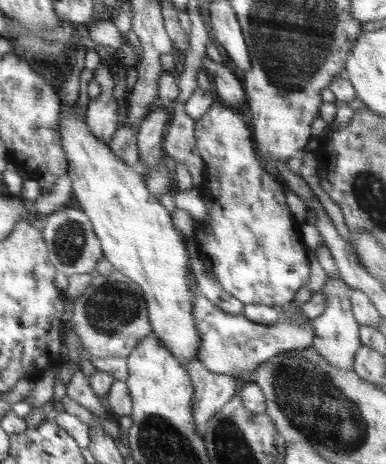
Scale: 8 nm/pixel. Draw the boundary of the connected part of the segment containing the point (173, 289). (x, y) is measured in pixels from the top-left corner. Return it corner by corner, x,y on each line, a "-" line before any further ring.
75,104
68,112
61,109
59,114
59,134
74,196
92,223
103,256
114,269
134,282
144,295
151,332
158,335
174,359
186,367
197,359
201,343
192,316
194,294
188,286
187,246
174,227
168,210
146,188
144,175
118,158
108,144
94,138
85,121
85,112
74,111
74,108

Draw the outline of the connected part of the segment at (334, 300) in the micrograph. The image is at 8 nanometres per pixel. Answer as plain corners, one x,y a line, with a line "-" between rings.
341,276
318,282
317,289
320,290
320,294
322,291
326,294
326,309
317,319
311,320
316,334
314,334
314,340
310,347
314,351
318,351
318,355
322,355
322,358
326,359
332,367
336,367
340,371
352,371
356,352
363,344
359,340
360,325
356,323
351,310
349,298
351,290

